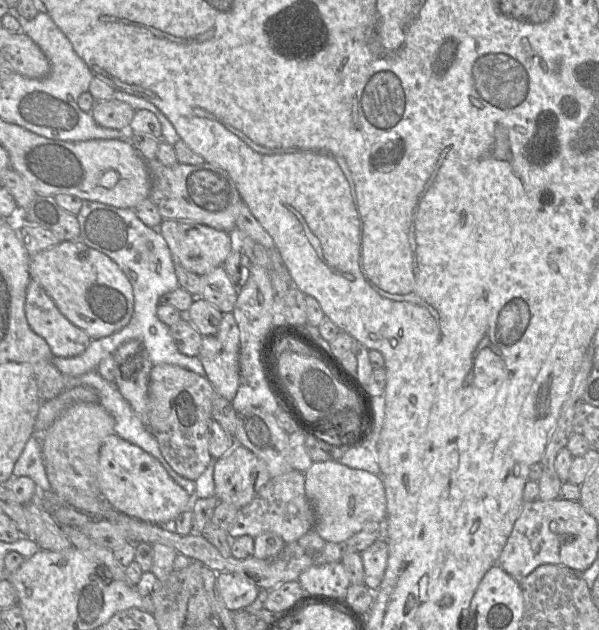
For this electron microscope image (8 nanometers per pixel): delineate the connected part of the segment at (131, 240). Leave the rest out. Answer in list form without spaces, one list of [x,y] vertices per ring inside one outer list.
[[[83,200],[80,212],[76,215],[80,226],[80,240],[87,246],[94,248],[109,258],[111,258],[124,272],[129,279],[134,296],[134,310],[132,317],[127,325],[109,336],[91,340],[88,347],[79,355],[74,357],[55,357],[53,356],[52,363],[63,374],[68,376],[79,376],[87,372],[97,369],[101,359],[109,354],[113,354],[116,349],[129,340],[140,340],[149,355],[152,365],[157,364],[171,364],[177,365],[196,374],[206,377],[205,369],[198,356],[190,357],[182,354],[170,333],[170,327],[161,322],[157,317],[157,307],[159,305],[159,298],[179,286],[179,281],[175,272],[175,264],[171,251],[158,229],[153,229],[146,226],[136,215],[133,209],[130,208],[116,208],[97,201]]]

